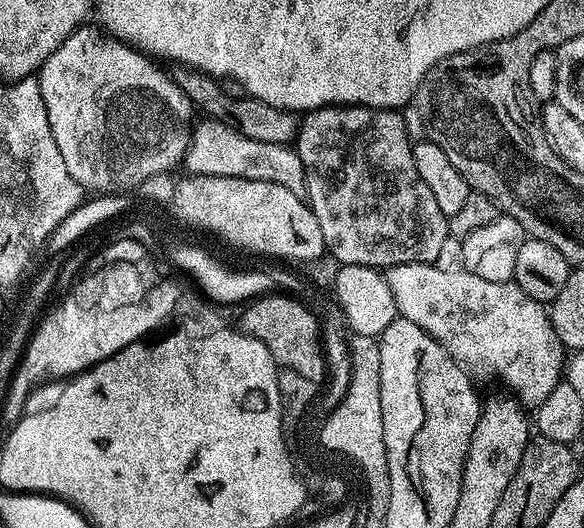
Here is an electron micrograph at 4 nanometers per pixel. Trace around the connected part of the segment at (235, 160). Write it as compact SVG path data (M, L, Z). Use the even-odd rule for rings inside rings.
M207 118L204 121L200 128L198 125L194 129L191 147L185 158L188 173L196 176L232 176L257 182L273 182L277 186L285 186L285 190L293 190L293 194L304 195L305 166L294 147L253 142L253 138L245 138L245 134L241 134L236 128L225 126L220 120Z

